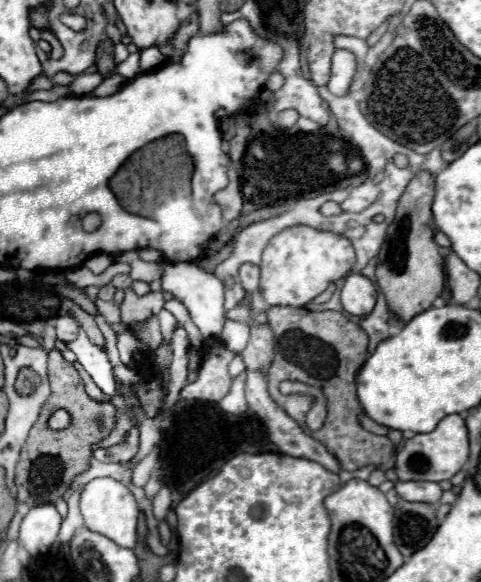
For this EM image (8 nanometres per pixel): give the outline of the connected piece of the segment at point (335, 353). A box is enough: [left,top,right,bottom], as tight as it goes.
[266,307,394,471]

